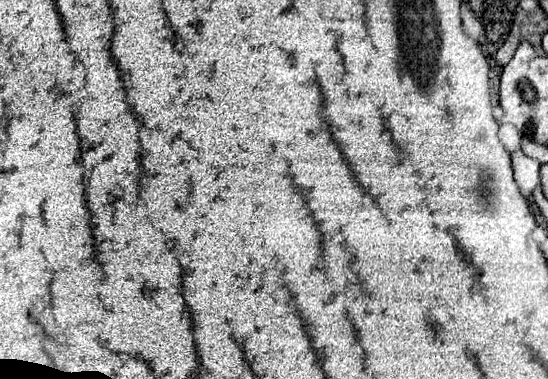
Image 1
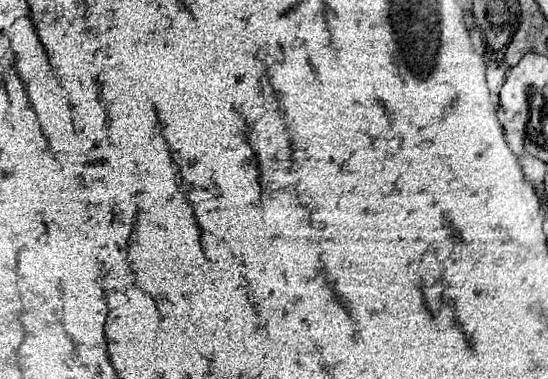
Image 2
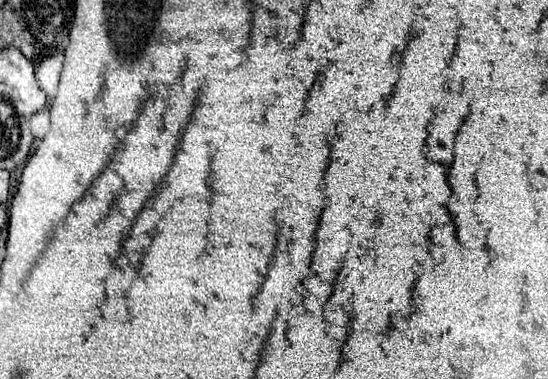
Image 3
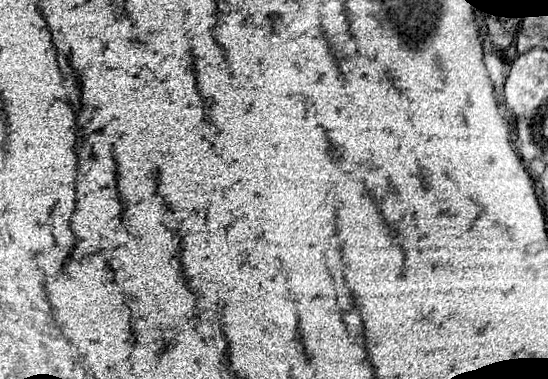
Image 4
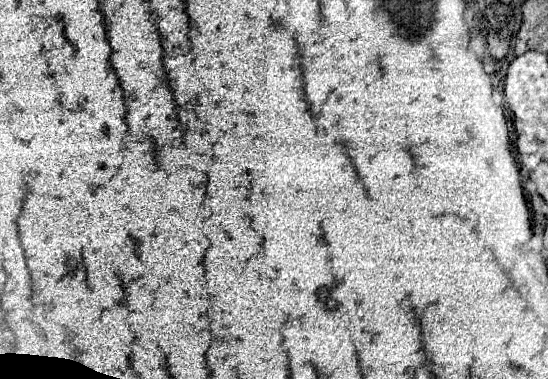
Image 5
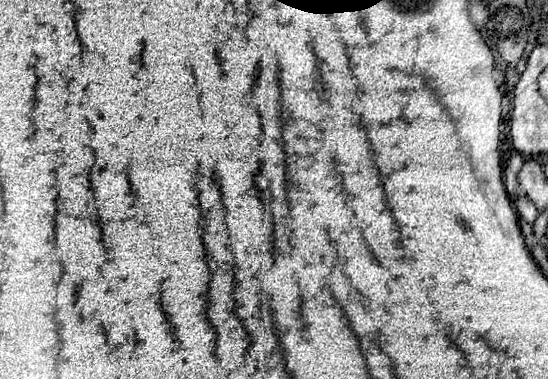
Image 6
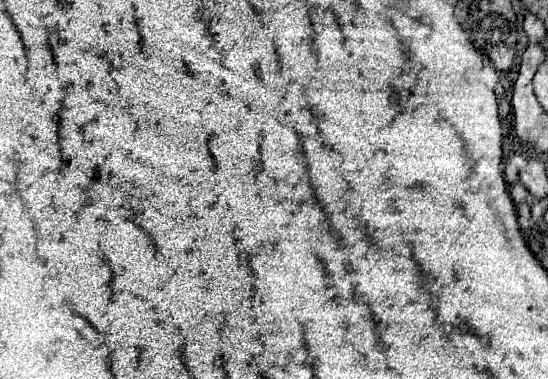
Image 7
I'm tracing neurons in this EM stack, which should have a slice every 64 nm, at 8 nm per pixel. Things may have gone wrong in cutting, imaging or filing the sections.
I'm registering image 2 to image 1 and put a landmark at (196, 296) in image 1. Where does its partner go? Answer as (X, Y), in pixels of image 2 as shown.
(195, 294)

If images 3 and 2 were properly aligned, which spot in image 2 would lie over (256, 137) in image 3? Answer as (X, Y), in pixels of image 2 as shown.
(295, 145)

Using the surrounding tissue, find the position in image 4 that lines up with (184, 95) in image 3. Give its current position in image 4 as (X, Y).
(364, 93)

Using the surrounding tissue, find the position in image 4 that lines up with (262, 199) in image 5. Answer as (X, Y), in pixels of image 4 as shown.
(264, 196)

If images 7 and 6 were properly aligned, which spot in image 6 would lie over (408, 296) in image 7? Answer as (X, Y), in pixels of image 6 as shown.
(406, 296)

